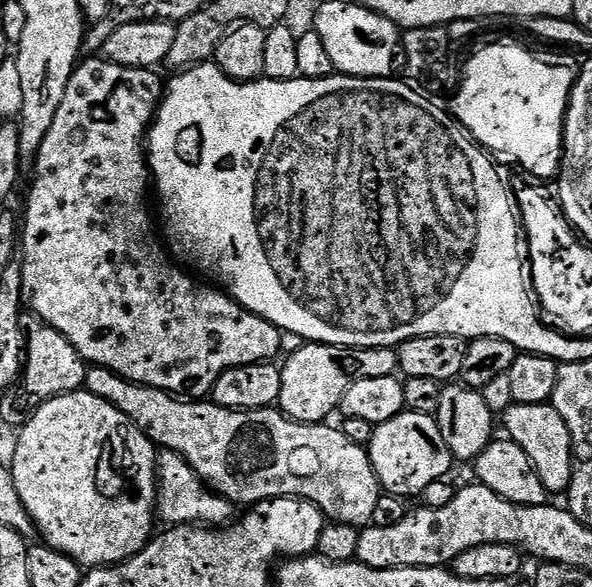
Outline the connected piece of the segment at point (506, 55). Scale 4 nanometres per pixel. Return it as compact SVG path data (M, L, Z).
M491 44L473 53L471 61L466 61L461 83L453 96L453 115L467 129L471 139L488 153L500 152L516 160L524 168L524 173L532 172L539 180L547 180L550 176L552 179L558 173L563 158L563 125L576 79L576 73L571 73L565 65L546 64L527 48L518 48L515 44Z

